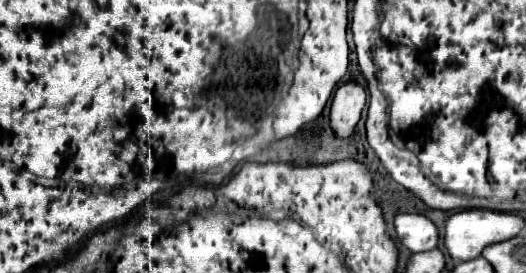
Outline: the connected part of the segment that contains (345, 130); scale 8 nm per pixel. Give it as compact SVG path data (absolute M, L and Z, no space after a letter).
M348 82L346 86L340 86L336 90L330 108L330 128L334 130L336 138L346 140L354 136L364 102L366 92L360 86L356 86L356 82Z

